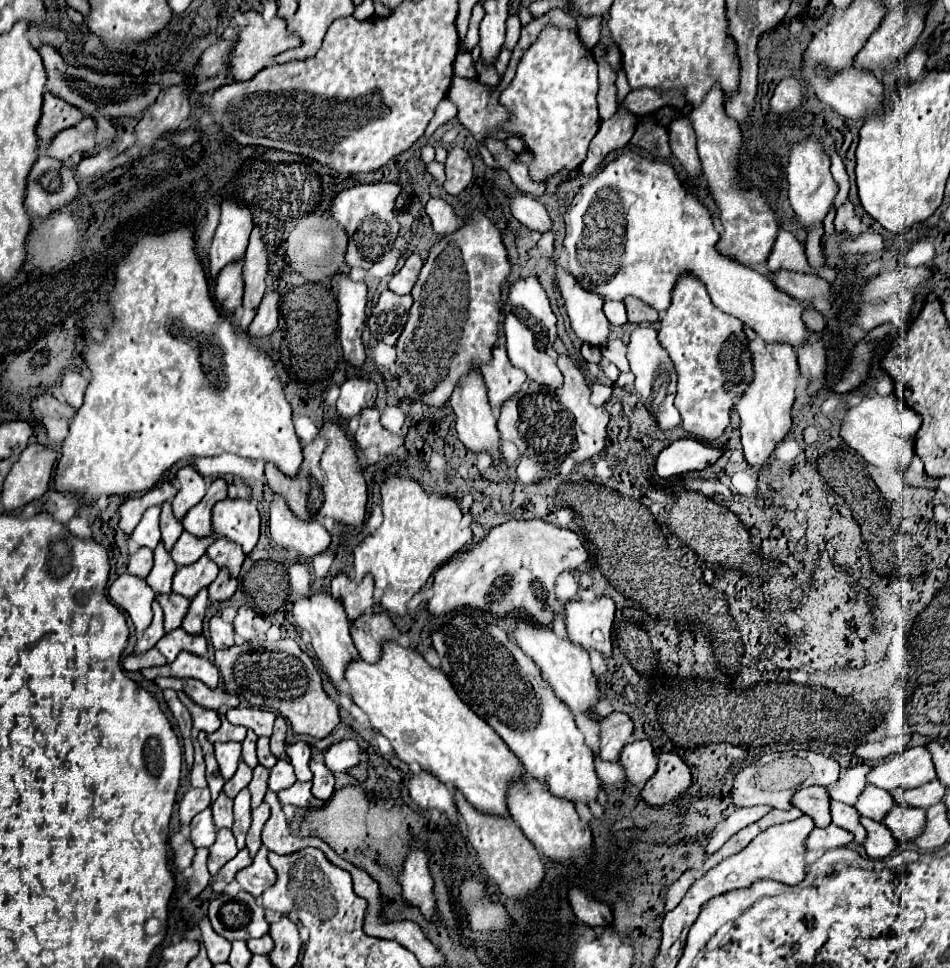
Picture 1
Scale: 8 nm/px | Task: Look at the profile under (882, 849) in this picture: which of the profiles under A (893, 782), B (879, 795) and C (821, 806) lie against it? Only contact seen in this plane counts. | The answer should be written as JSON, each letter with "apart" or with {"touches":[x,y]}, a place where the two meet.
{"A":"apart","B":{"touches":[872,818]},"C":"apart"}

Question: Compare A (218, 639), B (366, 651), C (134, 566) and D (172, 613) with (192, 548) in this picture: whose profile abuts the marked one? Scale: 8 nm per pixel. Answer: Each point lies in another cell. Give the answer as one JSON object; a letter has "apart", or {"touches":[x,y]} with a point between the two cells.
{"A":"apart","B":"apart","C":"apart","D":"apart"}

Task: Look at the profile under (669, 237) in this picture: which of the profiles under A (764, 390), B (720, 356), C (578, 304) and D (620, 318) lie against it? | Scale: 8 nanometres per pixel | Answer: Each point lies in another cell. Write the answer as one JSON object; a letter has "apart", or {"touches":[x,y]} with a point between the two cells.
{"A":{"touches":[783,342]},"B":{"touches":[708,295]},"C":{"touches":[580,284]},"D":{"touches":[613,299]}}

